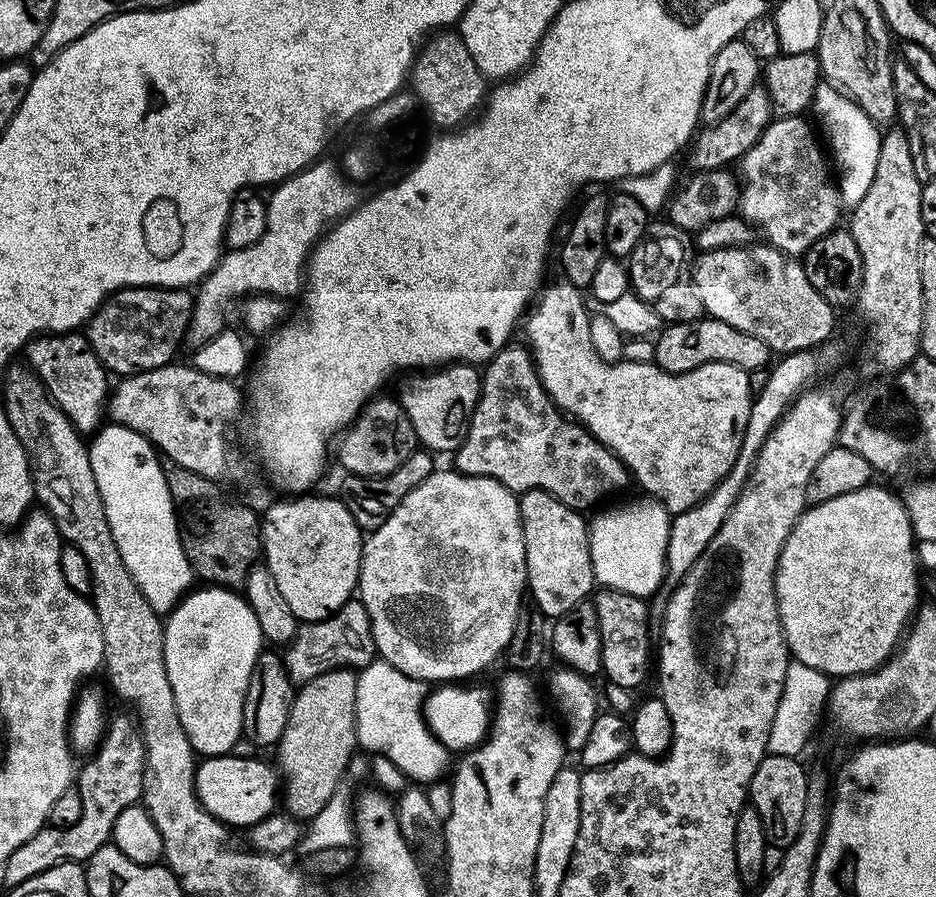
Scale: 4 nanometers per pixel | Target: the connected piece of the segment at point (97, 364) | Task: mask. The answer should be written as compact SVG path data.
M76 330L59 334L41 334L28 341L27 352L27 367L44 383L44 388L52 401L63 410L77 432L95 433L101 427L102 417L106 412L106 401L110 395L110 376L104 363L94 354L87 335Z

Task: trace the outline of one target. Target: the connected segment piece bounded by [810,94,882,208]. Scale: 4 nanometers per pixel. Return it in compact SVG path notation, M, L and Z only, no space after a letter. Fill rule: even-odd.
M818 94L812 101L812 114L818 118L824 130L823 139L829 148L828 154L836 177L843 207L856 207L870 188L874 170L877 169L881 150L882 132L861 107L839 94ZM831 147L831 148L830 148Z

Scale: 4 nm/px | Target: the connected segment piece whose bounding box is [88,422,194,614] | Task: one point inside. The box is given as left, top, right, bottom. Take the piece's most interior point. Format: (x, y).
(133, 486)

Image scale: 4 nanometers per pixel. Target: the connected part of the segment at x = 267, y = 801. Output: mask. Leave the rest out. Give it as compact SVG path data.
M236 755L209 756L201 759L196 765L196 793L202 802L202 806L210 814L214 814L214 818L218 818L223 824L229 825L233 829L247 830L253 824L262 822L262 818L266 818L277 811L278 772L271 763L268 765L264 760L251 760L248 756Z

